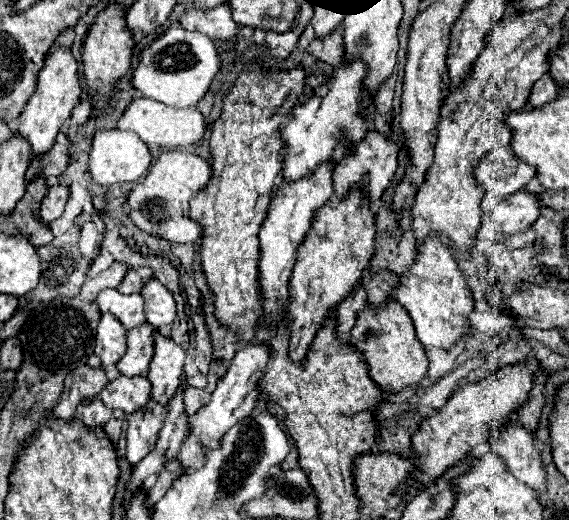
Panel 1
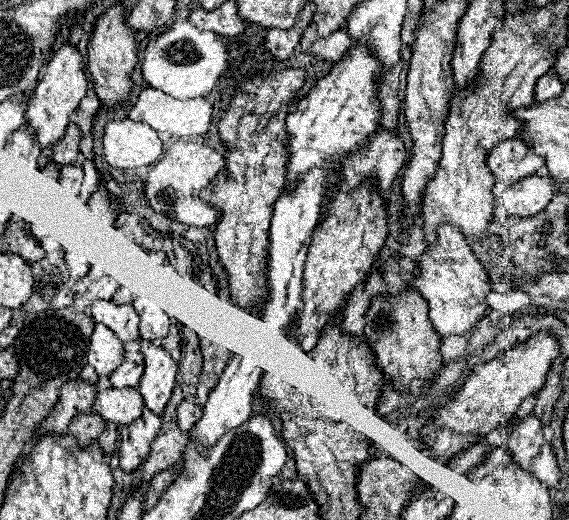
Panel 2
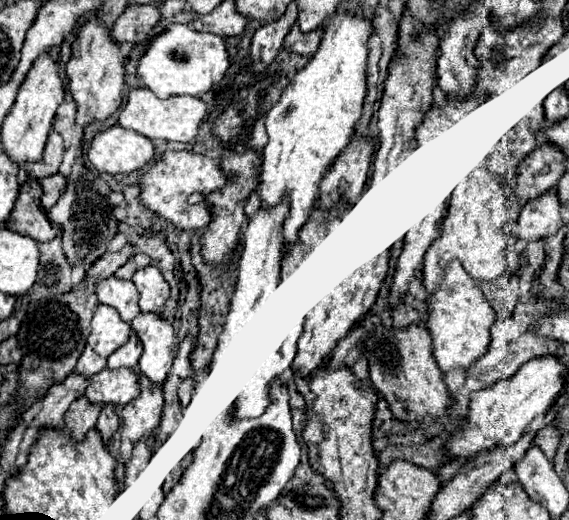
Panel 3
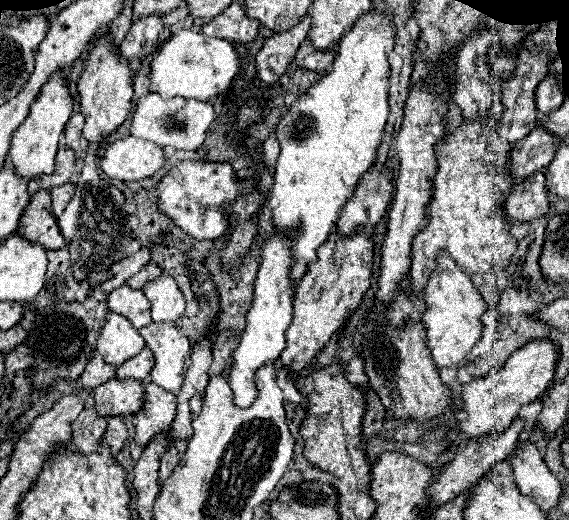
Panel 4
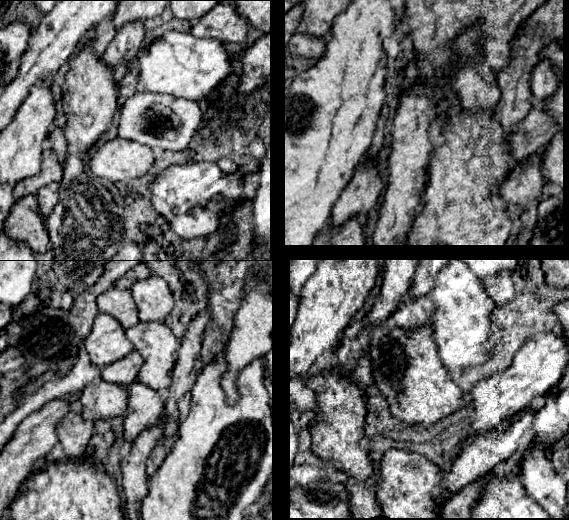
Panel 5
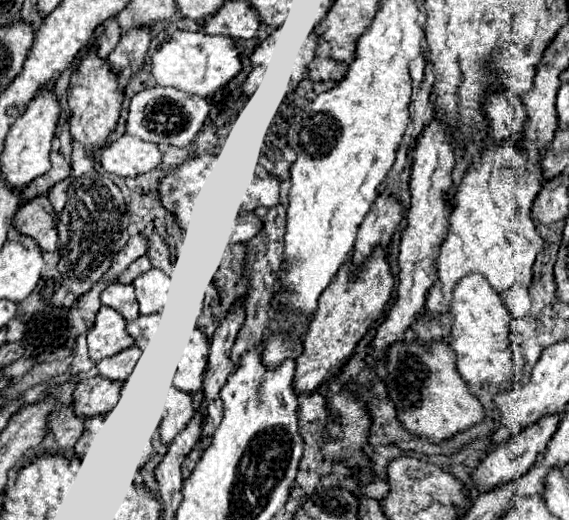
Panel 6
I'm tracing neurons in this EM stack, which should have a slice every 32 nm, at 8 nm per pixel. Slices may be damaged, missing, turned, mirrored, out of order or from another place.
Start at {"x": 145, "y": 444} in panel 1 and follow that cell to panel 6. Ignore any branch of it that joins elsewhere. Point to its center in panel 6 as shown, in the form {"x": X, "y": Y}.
{"x": 177, "y": 407}

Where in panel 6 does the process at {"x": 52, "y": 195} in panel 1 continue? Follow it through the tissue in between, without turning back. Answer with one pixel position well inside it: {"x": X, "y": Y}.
{"x": 58, "y": 194}

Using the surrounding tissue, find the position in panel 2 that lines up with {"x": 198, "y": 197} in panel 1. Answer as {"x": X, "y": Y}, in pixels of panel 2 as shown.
{"x": 207, "y": 184}

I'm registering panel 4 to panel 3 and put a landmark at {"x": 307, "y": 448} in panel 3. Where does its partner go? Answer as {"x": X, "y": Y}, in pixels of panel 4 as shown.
{"x": 300, "y": 441}

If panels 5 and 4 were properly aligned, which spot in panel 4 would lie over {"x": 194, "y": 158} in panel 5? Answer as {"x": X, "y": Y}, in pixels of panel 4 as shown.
{"x": 209, "y": 158}

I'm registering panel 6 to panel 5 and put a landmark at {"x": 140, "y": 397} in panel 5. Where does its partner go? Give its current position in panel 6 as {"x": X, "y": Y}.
{"x": 172, "y": 403}

